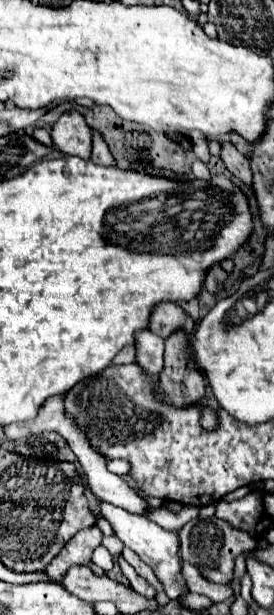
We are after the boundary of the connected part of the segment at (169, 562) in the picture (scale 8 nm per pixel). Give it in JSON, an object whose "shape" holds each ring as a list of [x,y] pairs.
{"shape":[[[101,501],[97,503],[97,509],[111,523],[111,527],[117,533],[117,537],[127,547],[131,547],[141,557],[141,561],[145,561],[153,569],[155,577],[163,585],[163,591],[167,593],[169,599],[179,599],[179,597],[183,597],[189,591],[189,587],[185,583],[185,577],[181,573],[183,561],[181,561],[181,555],[179,555],[179,535],[177,535],[177,531],[165,531],[157,523],[147,519],[147,517],[137,517],[137,515],[125,513],[123,509],[117,509],[115,505],[105,505]]]}

